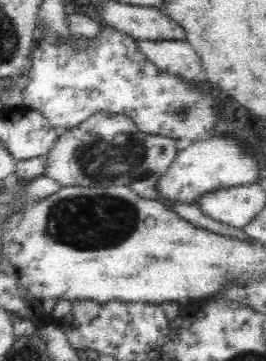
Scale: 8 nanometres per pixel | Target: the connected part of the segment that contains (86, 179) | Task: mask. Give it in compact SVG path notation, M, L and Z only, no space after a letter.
M98 111L80 125L59 131L54 145L45 156L45 171L42 177L58 182L61 189L128 187L139 197L163 203L195 227L230 238L250 239L243 231L205 216L197 205L172 202L160 194L158 185L170 169L175 153L176 140L142 133L125 115Z

